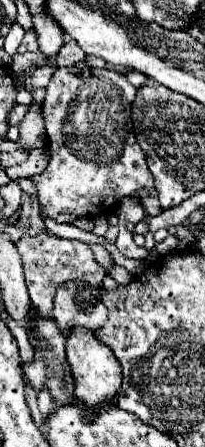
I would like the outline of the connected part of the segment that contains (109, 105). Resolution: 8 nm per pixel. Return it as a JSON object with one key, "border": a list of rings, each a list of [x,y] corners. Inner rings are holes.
{"border":[[[56,69],[42,101],[50,161],[42,173],[30,177],[36,183],[44,215],[58,223],[74,223],[78,217],[106,215],[122,197],[140,199],[146,215],[162,213],[146,157],[132,131],[130,111],[134,99],[136,87],[122,71]]]}

